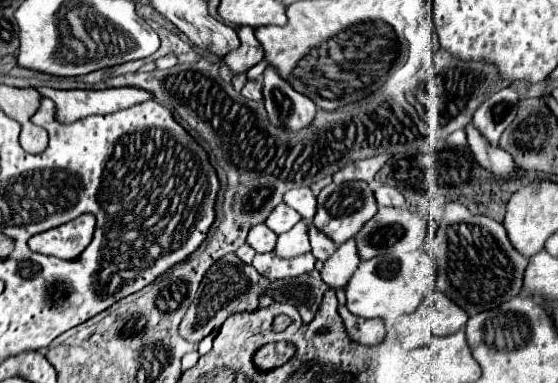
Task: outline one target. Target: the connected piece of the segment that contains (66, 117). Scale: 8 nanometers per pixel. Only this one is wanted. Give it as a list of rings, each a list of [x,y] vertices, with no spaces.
[[[40,87],[38,91],[56,103],[54,119],[58,123],[74,123],[88,115],[114,113],[124,107],[132,107],[136,103],[152,99],[152,95],[144,93],[144,89],[132,89],[132,87],[118,87],[104,91],[82,91],[82,89],[58,91],[50,87]]]

